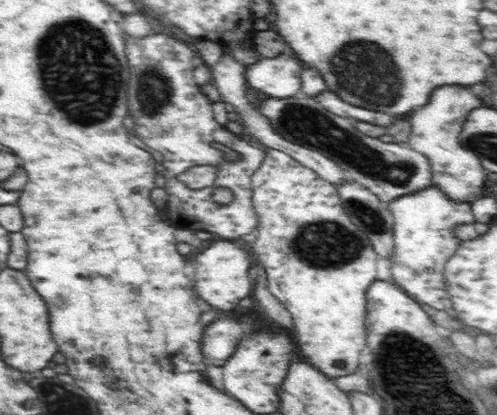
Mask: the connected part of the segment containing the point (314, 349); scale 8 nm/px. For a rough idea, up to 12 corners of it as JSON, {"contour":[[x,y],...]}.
{"contour":[[265,148],[251,251],[301,359],[358,373],[378,255],[338,187]]}

